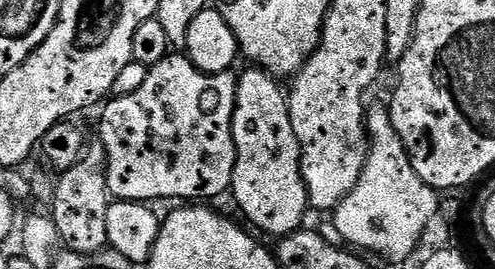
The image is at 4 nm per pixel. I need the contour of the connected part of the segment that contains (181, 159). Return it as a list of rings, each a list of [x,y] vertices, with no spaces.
[[[173,52],[168,58],[159,60],[159,64],[149,67],[147,80],[139,87],[139,92],[131,92],[131,96],[113,96],[104,103],[105,111],[101,114],[101,134],[99,140],[105,149],[105,179],[109,185],[110,195],[117,200],[131,200],[146,204],[157,204],[160,198],[185,198],[181,200],[209,200],[205,198],[217,198],[220,194],[228,195],[233,184],[235,172],[235,160],[237,149],[233,139],[233,113],[237,103],[238,75],[230,72],[227,74],[205,74],[184,53]]]

